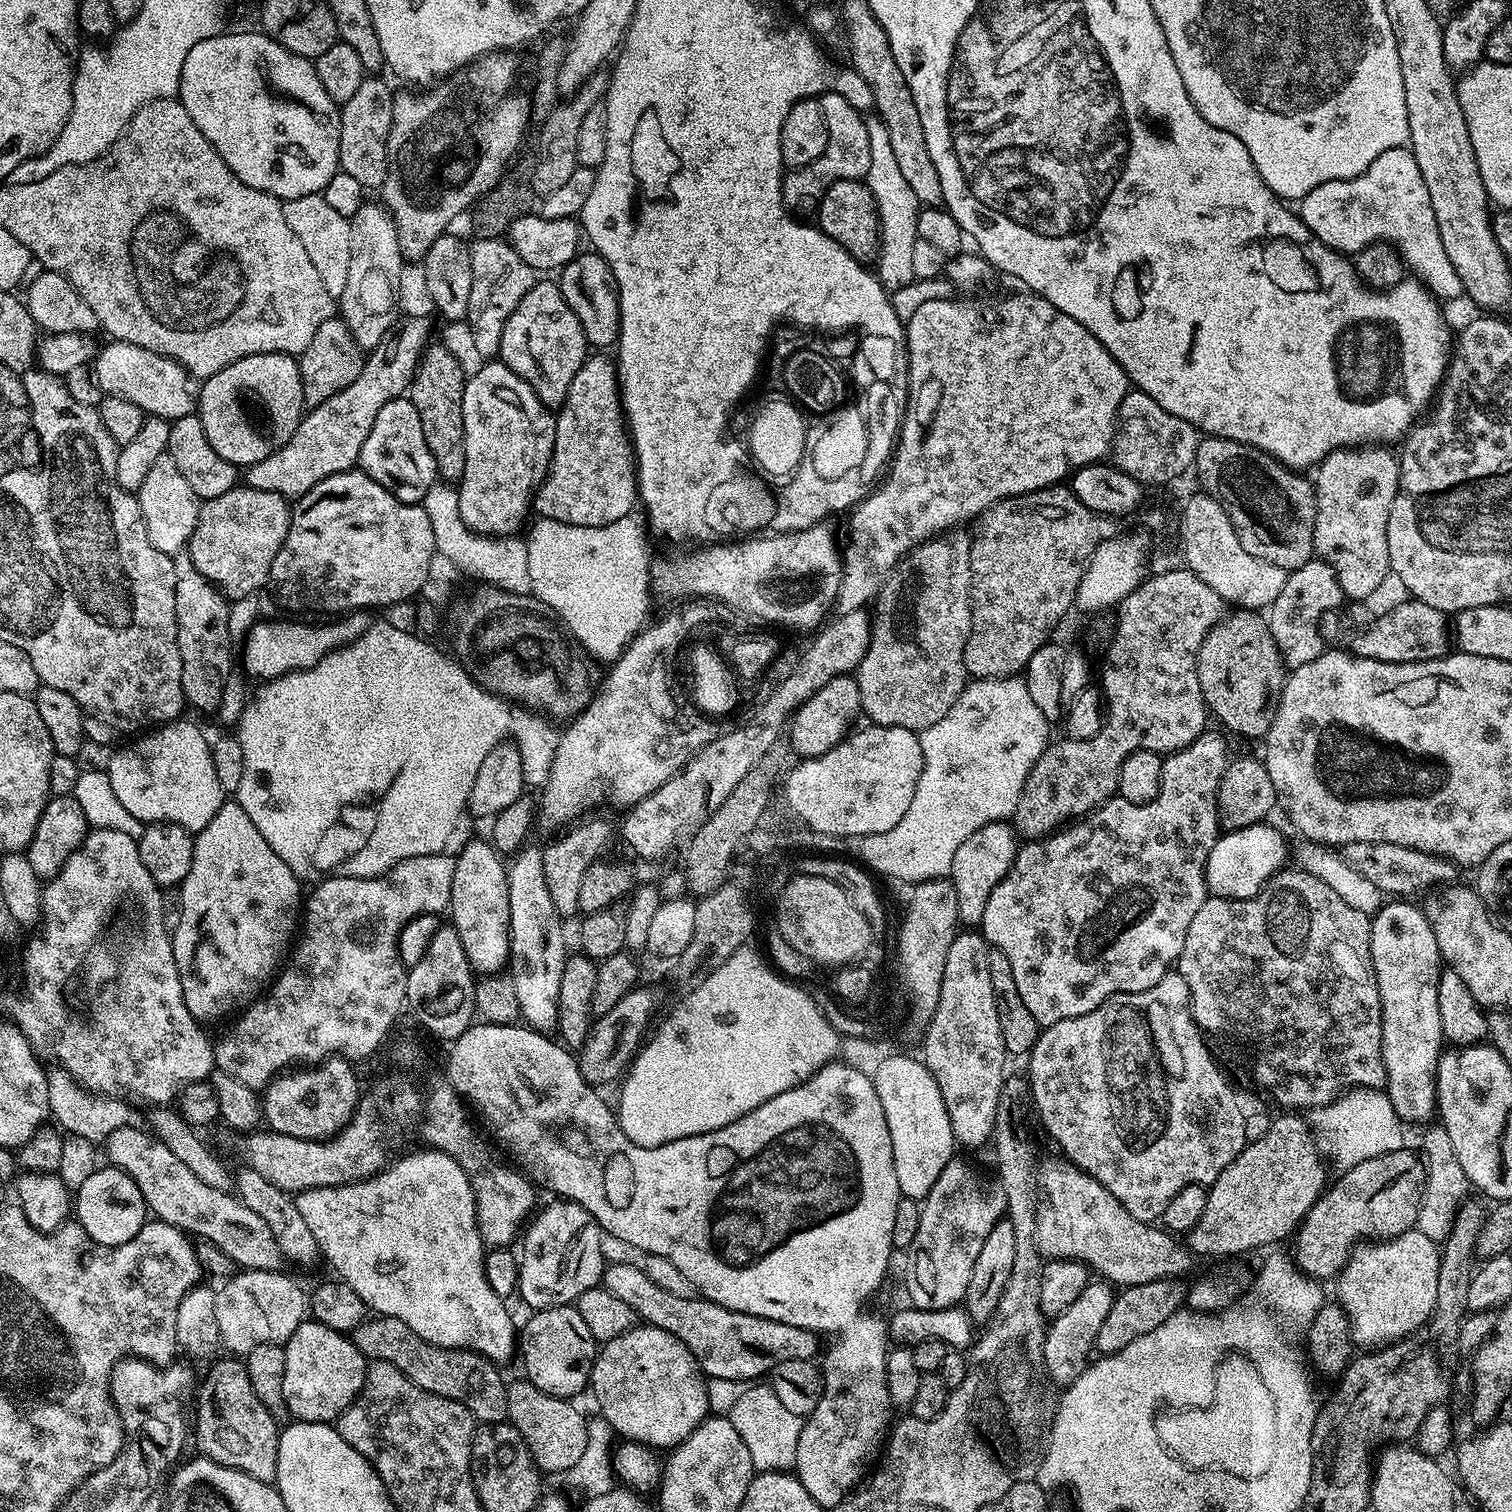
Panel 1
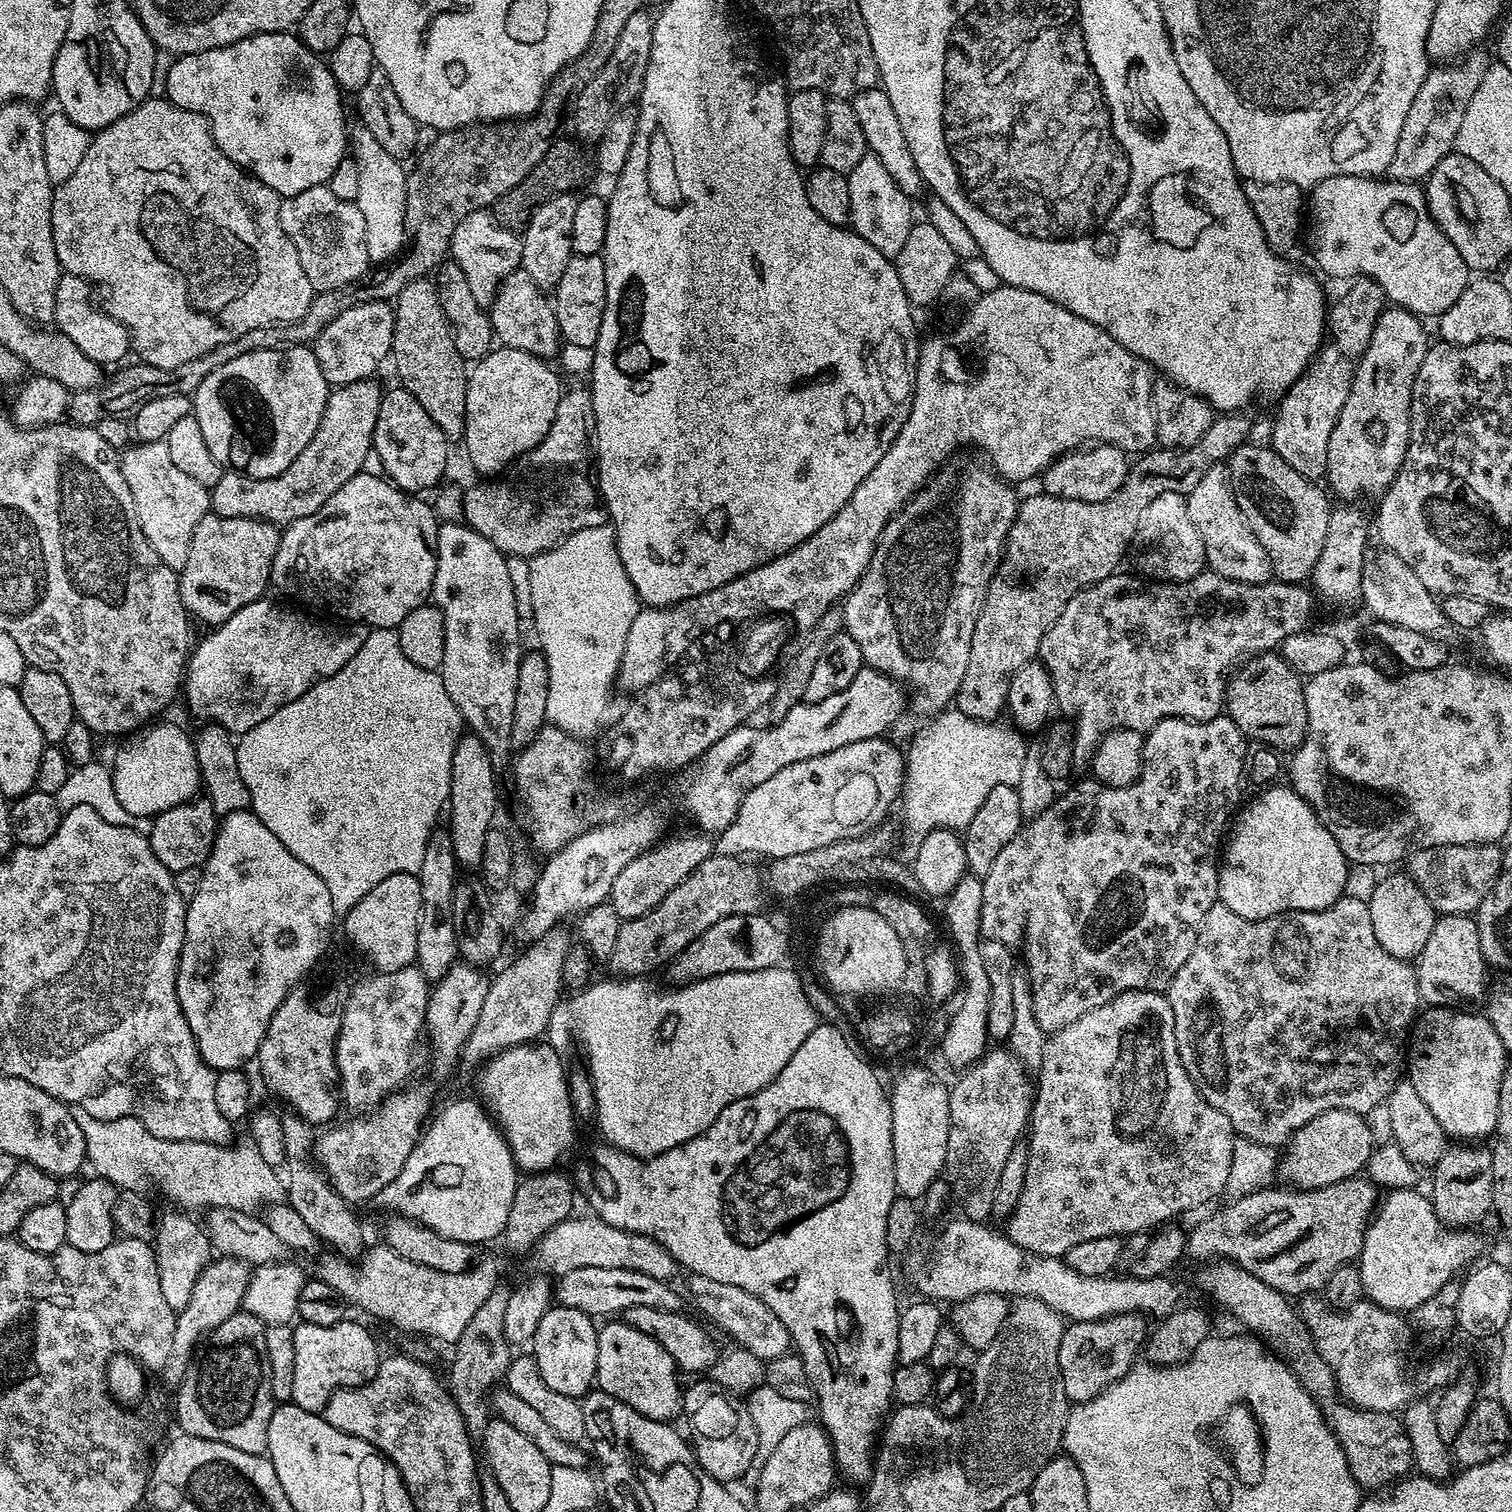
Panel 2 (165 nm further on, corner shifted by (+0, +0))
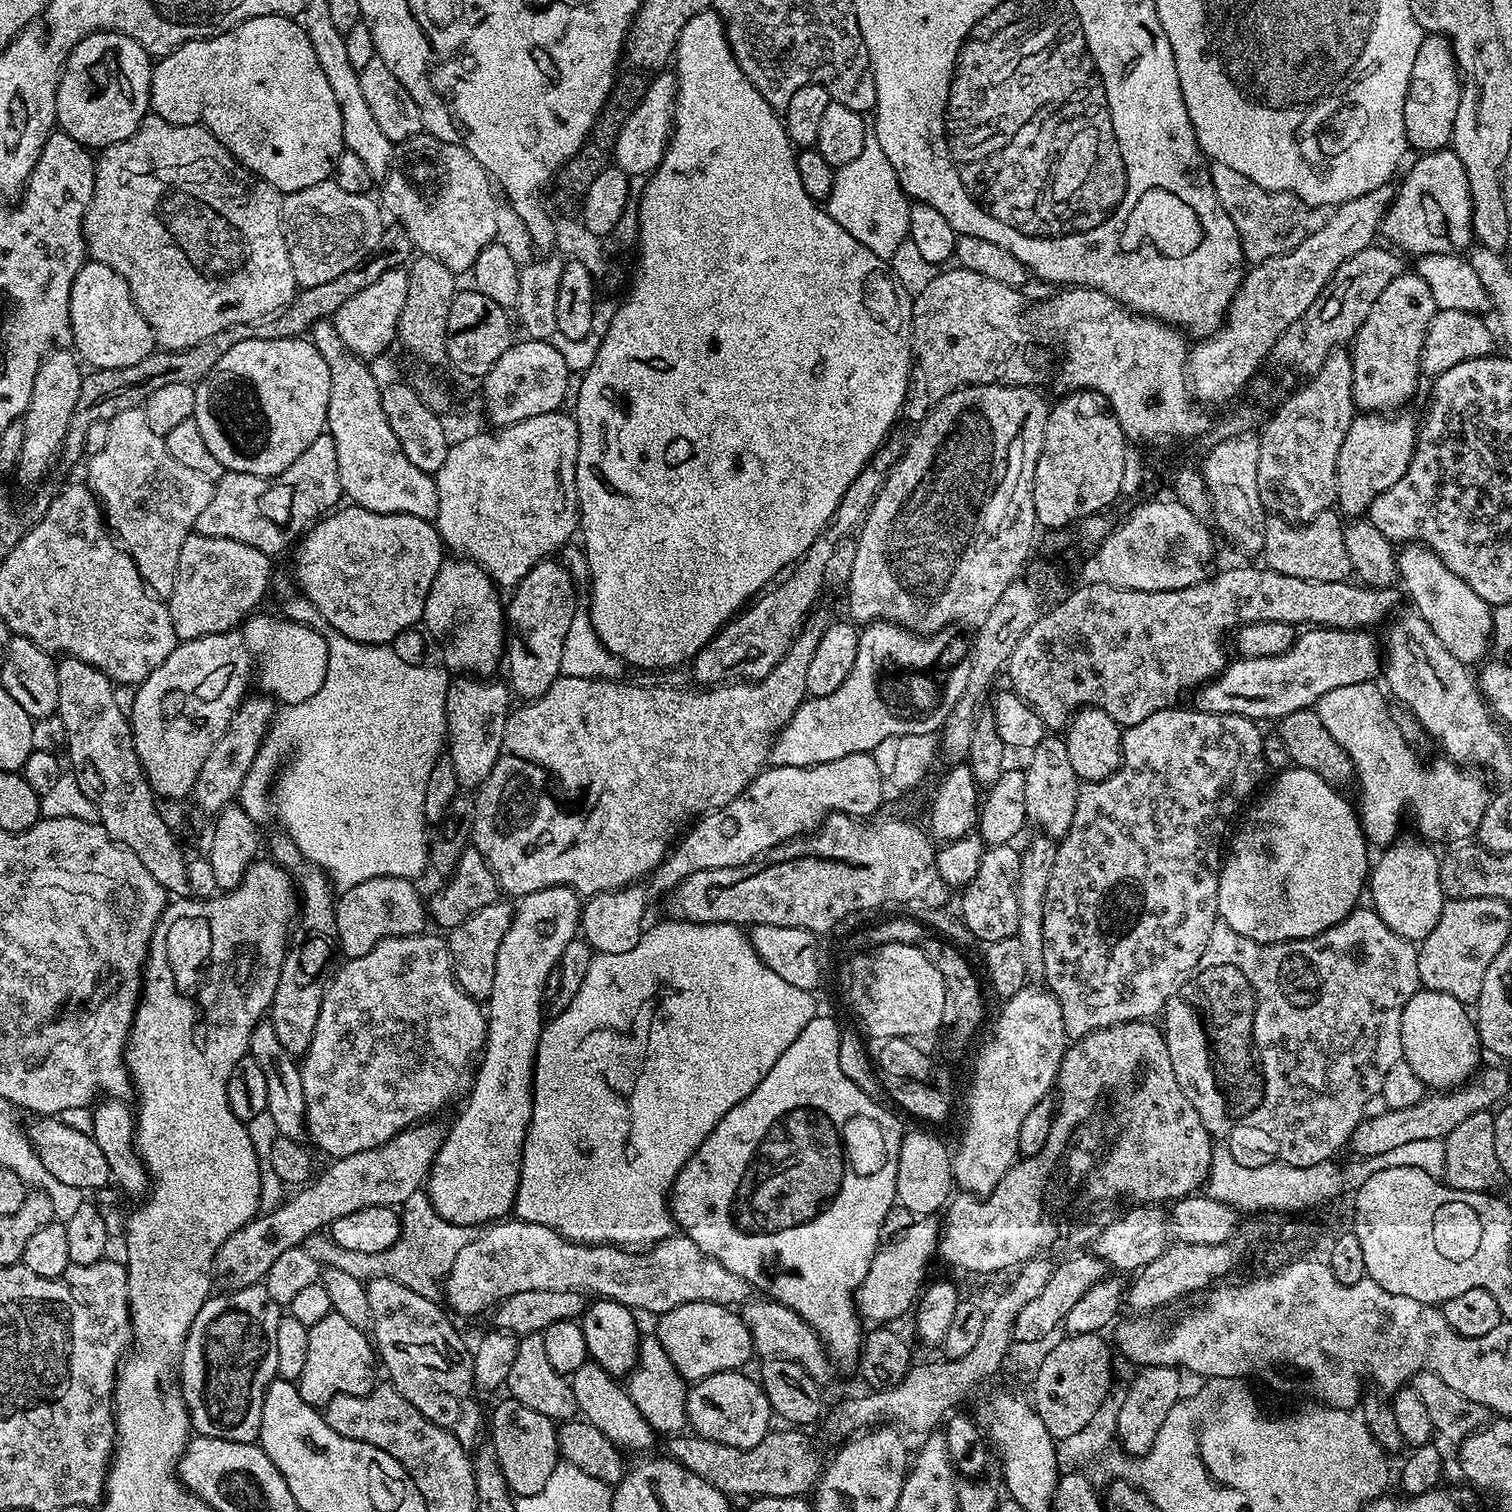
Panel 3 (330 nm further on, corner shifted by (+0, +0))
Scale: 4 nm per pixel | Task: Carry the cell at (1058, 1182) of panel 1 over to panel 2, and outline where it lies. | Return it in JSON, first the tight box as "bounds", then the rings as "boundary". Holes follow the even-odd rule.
{"bounds":[1196,1260,1413,1490],"boundary":[[[1229,1260],[1204,1262],[1196,1272],[1196,1284],[1216,1304],[1221,1304],[1240,1324],[1245,1324],[1253,1337],[1259,1338],[1279,1359],[1288,1365],[1298,1382],[1324,1413],[1328,1428],[1336,1435],[1346,1454],[1350,1474],[1364,1490],[1384,1490],[1413,1471],[1410,1438],[1399,1415],[1390,1412],[1364,1412],[1345,1402],[1336,1391],[1336,1379],[1318,1354],[1312,1335],[1300,1318],[1293,1301],[1283,1292],[1266,1286],[1262,1278],[1254,1278]]]}

